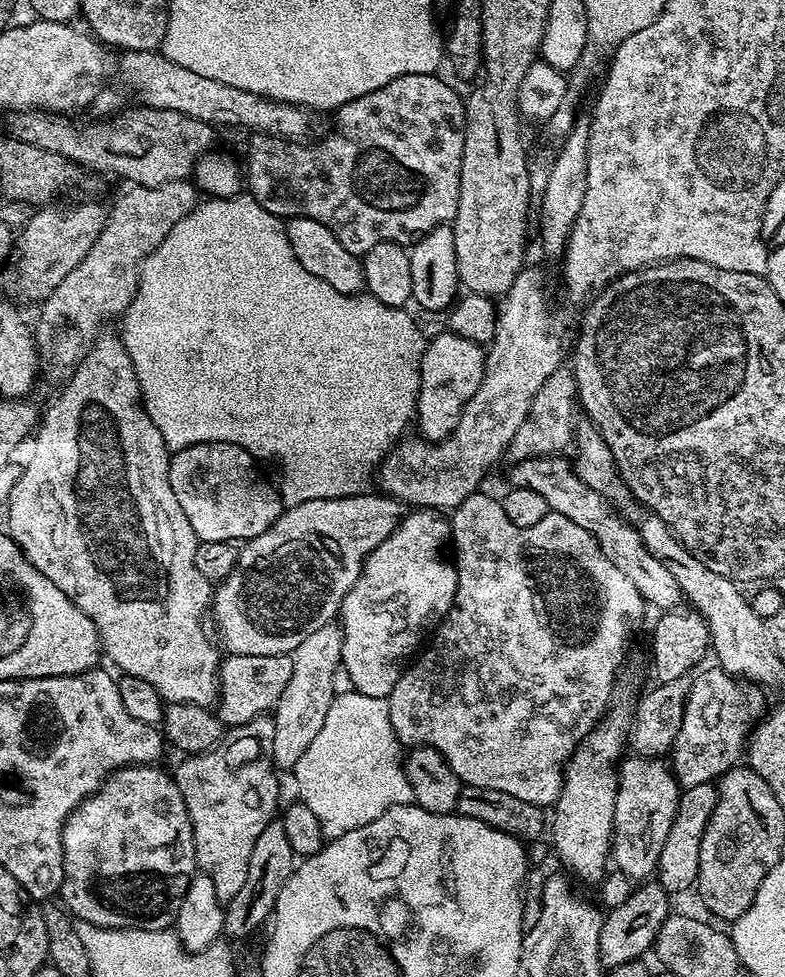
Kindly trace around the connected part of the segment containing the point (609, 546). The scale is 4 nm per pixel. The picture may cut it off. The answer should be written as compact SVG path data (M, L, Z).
M539 456L538 459L526 459L513 465L509 483L515 488L534 491L546 500L549 511L562 514L570 522L577 523L599 543L599 549L626 578L633 582L645 605L652 604L659 610L676 610L681 607L684 595L678 581L671 576L670 570L646 550L637 527L632 527L605 501L603 493L586 486L576 474L573 463L566 457Z

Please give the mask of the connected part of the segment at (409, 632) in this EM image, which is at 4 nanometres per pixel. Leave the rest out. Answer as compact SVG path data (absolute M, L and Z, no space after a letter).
M431 508L409 511L390 538L364 559L358 582L340 607L340 663L350 674L355 691L370 694L370 698L386 698L392 693L406 661L417 655L429 633L452 609L456 570L444 561L450 524L440 516Z

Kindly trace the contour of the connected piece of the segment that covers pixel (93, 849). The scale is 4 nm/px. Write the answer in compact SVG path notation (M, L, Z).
M125 764L123 768L112 773L93 796L84 799L68 816L62 834L62 850L64 851L64 881L58 893L59 899L64 899L63 907L76 920L90 922L99 928L137 928L138 930L158 930L159 932L171 929L178 914L178 906L182 902L193 876L198 872L196 851L194 850L194 830L190 822L190 814L186 810L186 802L178 790L175 775L171 771L163 772L156 764Z

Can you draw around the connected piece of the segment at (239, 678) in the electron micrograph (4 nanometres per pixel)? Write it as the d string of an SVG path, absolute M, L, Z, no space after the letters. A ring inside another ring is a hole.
M225 655L220 661L220 690L215 713L228 728L237 728L254 718L271 713L278 698L282 698L282 690L286 690L286 682L290 682L290 674L294 674L291 655Z

